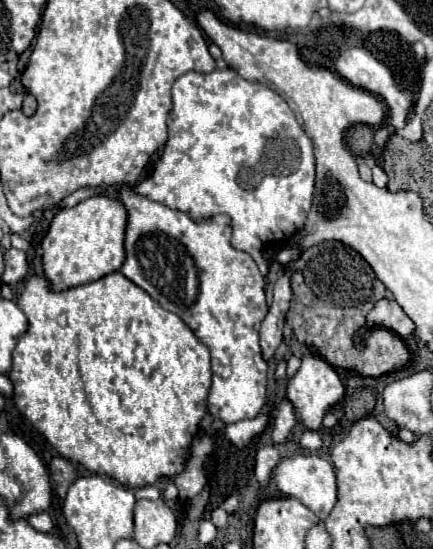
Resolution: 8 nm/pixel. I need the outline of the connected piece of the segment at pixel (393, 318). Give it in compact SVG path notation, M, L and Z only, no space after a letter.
M387 298L377 302L377 306L367 314L365 328L385 328L395 332L403 340L415 330L413 320L401 310L401 306L395 300L387 300Z

